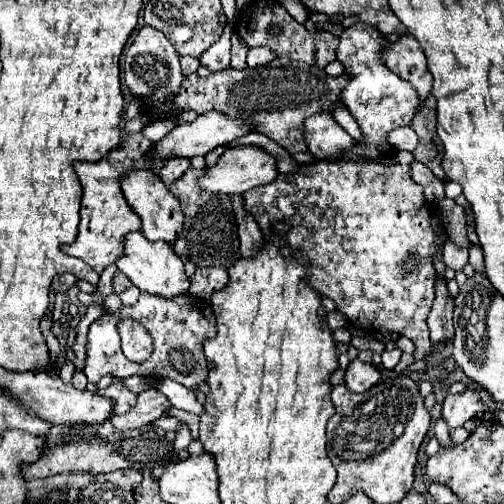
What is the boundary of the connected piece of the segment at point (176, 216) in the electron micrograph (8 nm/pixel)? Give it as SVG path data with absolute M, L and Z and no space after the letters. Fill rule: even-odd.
M129 170L121 180L121 188L123 188L125 200L139 214L143 222L141 232L145 234L145 238L151 242L163 240L167 244L173 244L173 240L177 240L183 228L183 212L181 212L179 200L169 192L169 188L161 182L161 178L149 170Z

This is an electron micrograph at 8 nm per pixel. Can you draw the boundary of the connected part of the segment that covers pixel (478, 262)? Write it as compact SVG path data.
M471 246L471 250L469 250L469 264L471 264L477 272L483 272L483 270L485 270L483 252L481 252L479 246Z

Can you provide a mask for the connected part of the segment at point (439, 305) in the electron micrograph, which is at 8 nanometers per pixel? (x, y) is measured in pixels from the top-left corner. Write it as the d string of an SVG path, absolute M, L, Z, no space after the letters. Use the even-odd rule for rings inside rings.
M437 278L435 300L433 300L431 312L427 316L427 324L429 324L433 344L451 342L451 338L455 336L455 328L453 328L451 318L453 318L453 296L447 290L445 278Z

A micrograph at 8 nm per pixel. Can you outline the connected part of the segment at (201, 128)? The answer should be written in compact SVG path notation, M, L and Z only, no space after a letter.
M205 112L205 114L197 116L195 122L181 124L181 126L173 128L161 142L157 142L153 146L153 156L159 156L163 160L167 160L171 156L183 156L183 158L193 158L197 154L205 156L211 150L215 150L217 146L229 146L253 130L255 128L249 128L249 124L245 124L245 120L233 120L221 112Z

